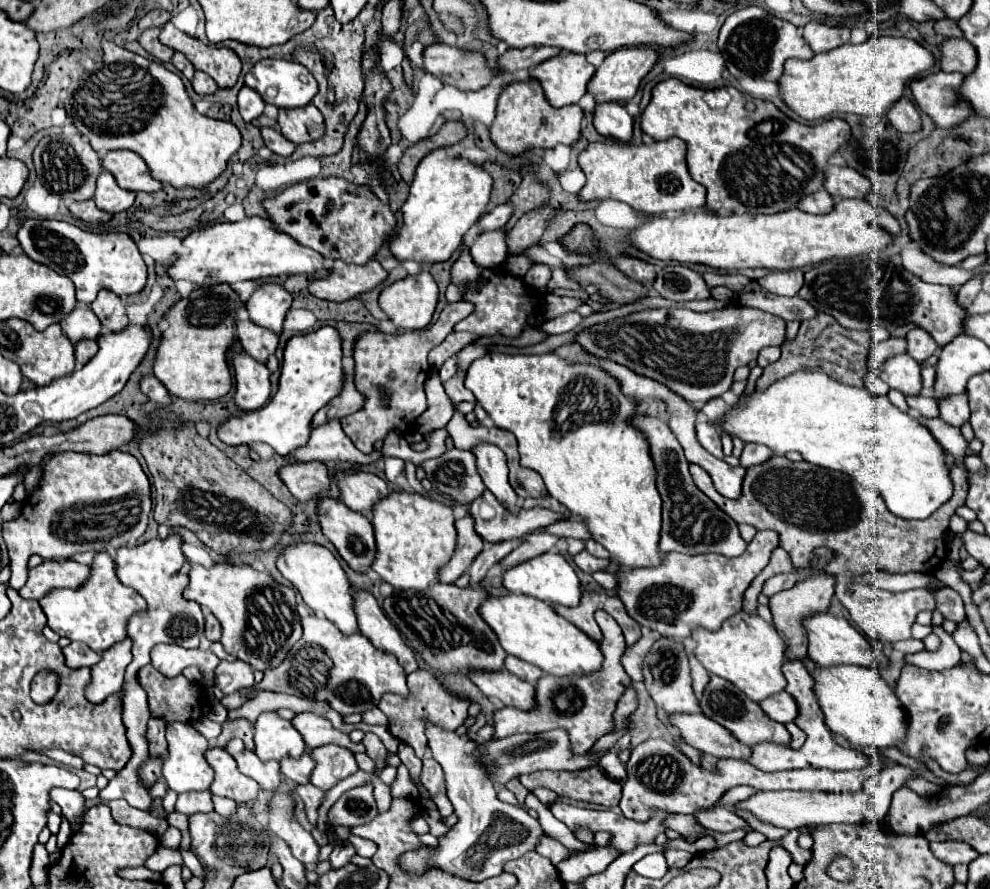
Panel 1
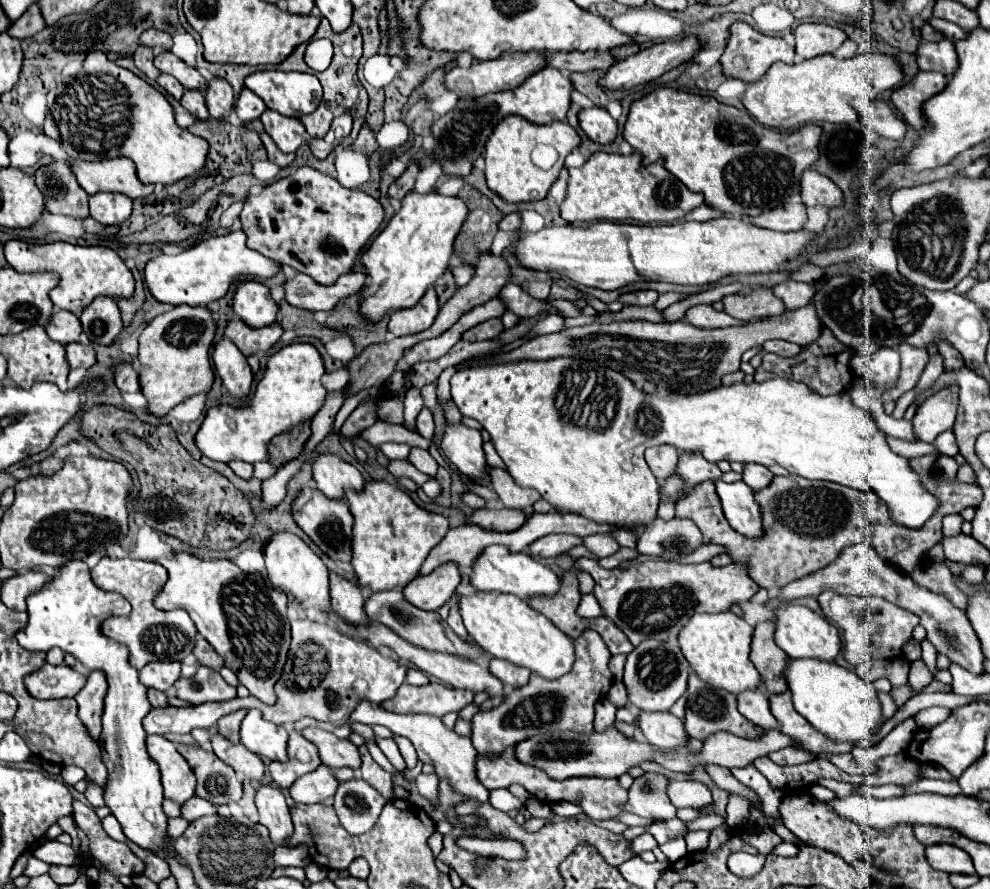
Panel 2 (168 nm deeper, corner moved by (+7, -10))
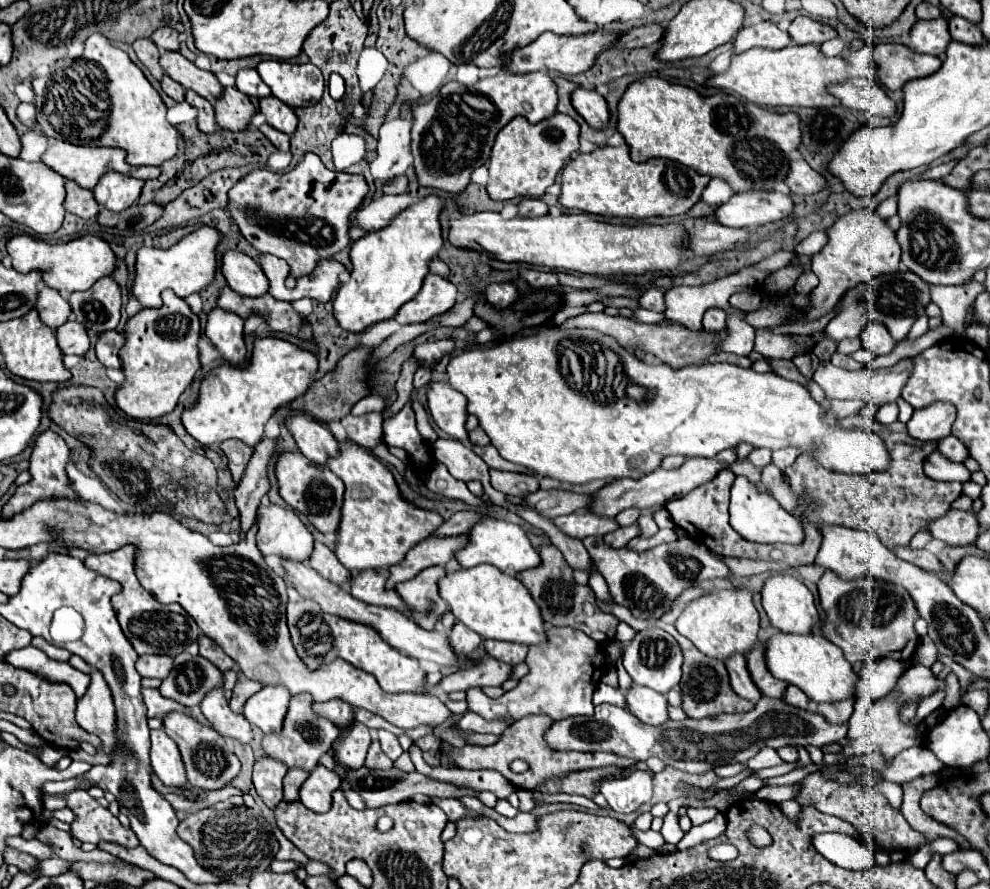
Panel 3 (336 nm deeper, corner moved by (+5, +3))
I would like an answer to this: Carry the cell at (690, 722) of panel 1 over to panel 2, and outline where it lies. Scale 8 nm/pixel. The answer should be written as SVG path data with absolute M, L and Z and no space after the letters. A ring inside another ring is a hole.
M640 712L640 730L646 740L662 750L674 750L688 746L688 734L684 730L684 720L670 712Z

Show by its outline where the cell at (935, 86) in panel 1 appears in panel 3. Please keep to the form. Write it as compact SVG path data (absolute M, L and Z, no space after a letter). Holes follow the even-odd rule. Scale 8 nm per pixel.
M882 43L876 45L876 77L890 91L900 91L906 81L916 77L928 77L936 73L942 65L942 59L936 55L914 53L900 43Z

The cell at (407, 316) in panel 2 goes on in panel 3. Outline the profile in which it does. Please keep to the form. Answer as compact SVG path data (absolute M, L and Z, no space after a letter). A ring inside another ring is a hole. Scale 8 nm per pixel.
M428 273L424 277L424 285L420 293L412 301L408 301L404 307L400 307L394 319L400 325L424 323L436 315L450 311L456 305L456 299L458 299L458 291L448 279Z

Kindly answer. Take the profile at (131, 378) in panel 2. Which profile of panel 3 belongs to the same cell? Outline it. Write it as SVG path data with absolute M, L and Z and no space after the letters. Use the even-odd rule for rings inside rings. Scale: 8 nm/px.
M104 331L98 335L98 341L96 341L96 357L102 365L106 367L114 367L114 369L120 369L120 357L118 357L118 351L122 349L124 345L124 337L118 333L118 331Z

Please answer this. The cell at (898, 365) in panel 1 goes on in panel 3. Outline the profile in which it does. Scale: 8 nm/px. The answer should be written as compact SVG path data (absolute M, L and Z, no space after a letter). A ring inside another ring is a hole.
M868 323L868 327L862 331L862 347L872 355L888 355L896 343L882 323Z

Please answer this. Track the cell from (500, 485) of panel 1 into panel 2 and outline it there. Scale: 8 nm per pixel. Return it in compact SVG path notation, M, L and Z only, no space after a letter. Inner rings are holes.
M464 424L446 426L440 448L444 456L466 476L474 480L490 480L490 468L486 468L486 456L482 448L482 436L478 430Z

